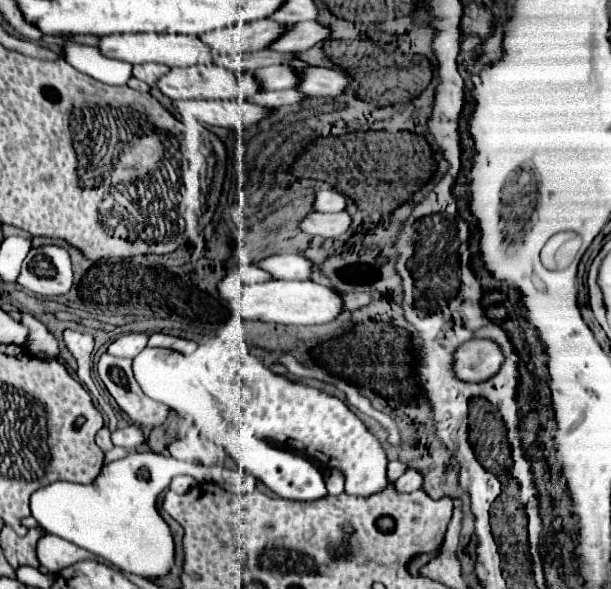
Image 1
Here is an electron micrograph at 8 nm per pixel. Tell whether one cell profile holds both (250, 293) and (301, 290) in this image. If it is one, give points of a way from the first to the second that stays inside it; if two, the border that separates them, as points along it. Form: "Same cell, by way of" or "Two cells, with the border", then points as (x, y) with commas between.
Same cell, by way of (275, 296)

